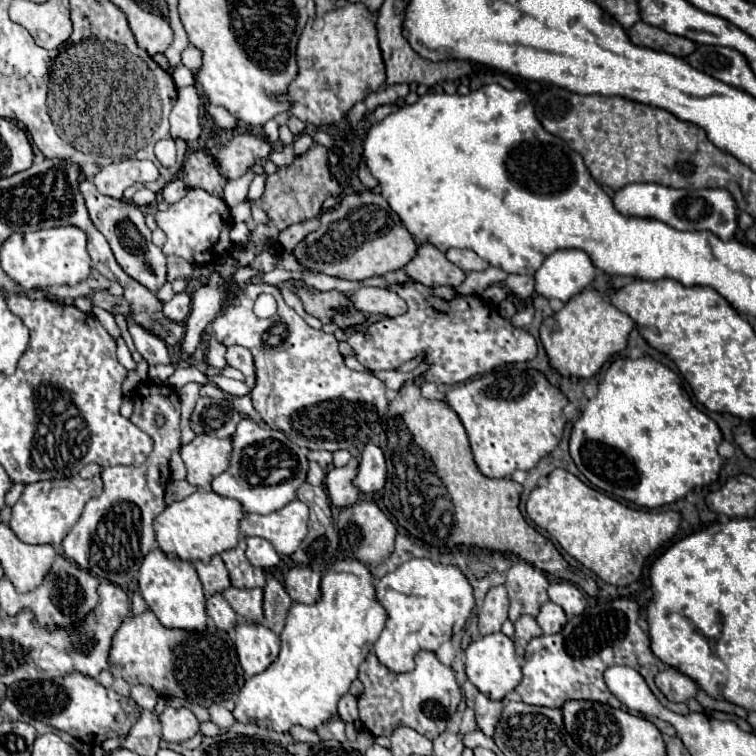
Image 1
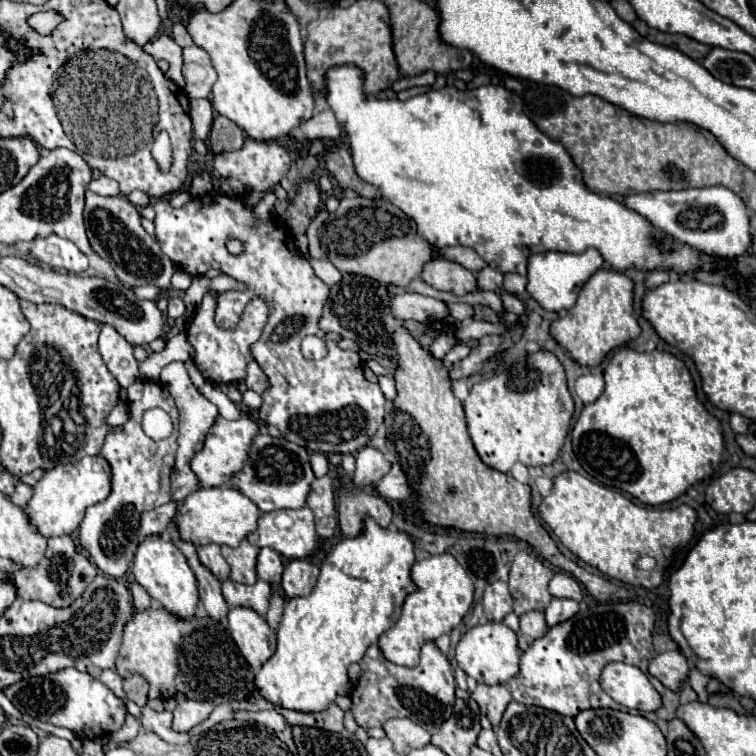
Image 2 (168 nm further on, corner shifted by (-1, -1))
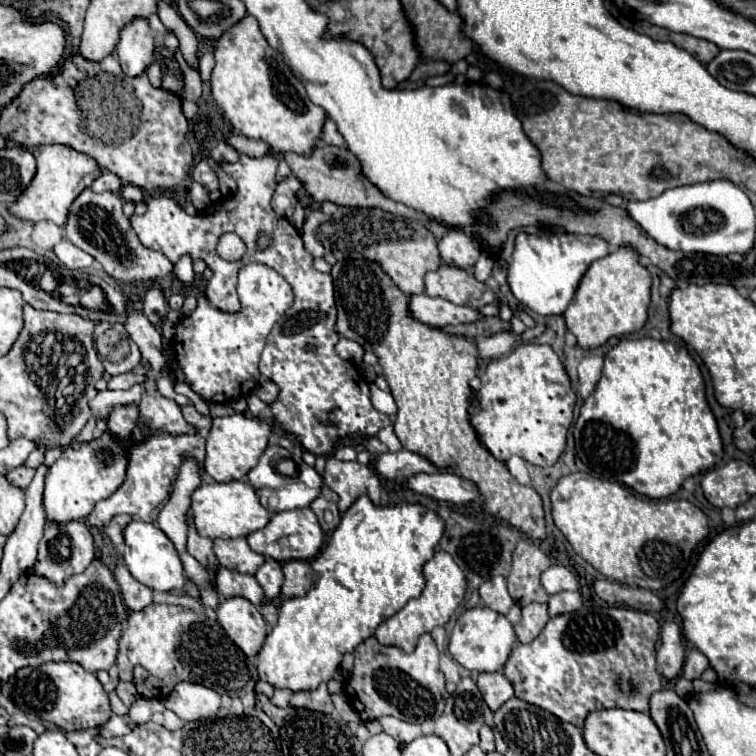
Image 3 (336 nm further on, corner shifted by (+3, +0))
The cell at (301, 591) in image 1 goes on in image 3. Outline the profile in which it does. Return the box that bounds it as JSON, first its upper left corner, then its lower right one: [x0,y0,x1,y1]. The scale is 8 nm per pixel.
[282,560,312,598]

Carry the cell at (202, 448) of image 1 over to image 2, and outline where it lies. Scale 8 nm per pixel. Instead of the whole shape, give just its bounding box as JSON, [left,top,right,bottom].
[190,415,258,487]

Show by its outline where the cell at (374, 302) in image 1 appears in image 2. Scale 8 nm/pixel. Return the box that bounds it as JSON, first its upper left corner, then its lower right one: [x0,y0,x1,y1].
[390,293,448,323]

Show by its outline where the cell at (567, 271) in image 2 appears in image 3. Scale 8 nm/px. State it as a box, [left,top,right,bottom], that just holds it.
[508,232,608,316]

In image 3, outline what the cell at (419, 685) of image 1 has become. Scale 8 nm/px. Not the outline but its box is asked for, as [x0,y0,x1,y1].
[346,634,446,724]

